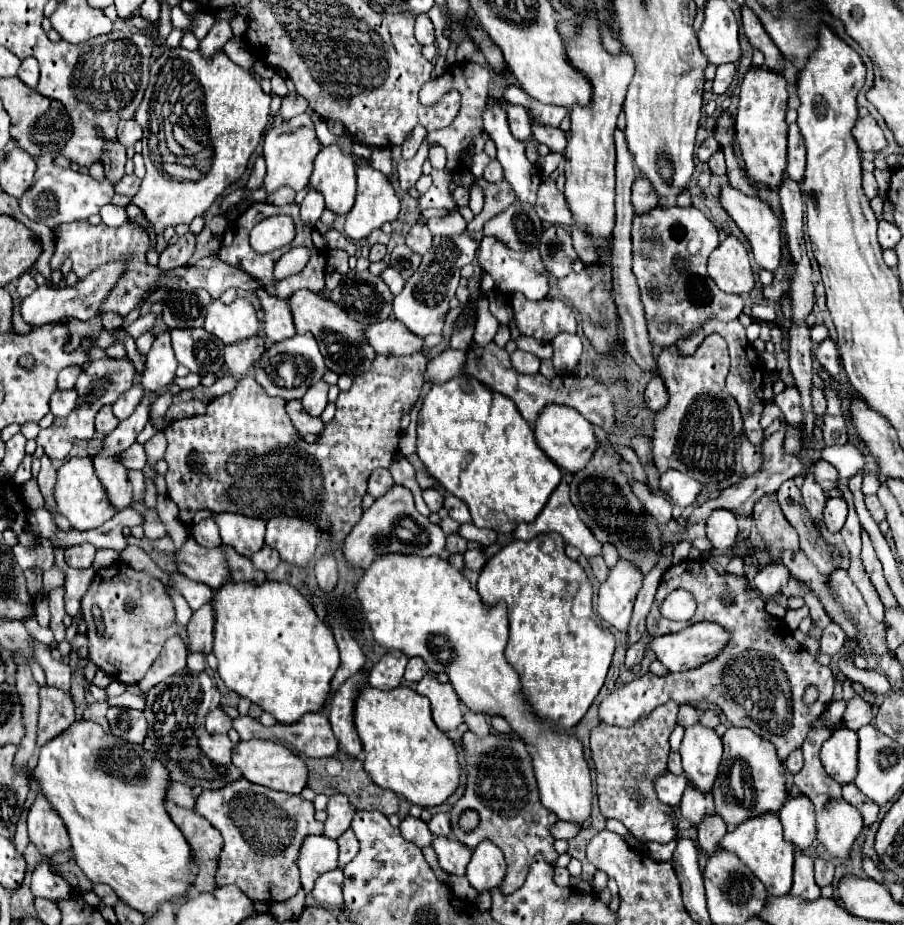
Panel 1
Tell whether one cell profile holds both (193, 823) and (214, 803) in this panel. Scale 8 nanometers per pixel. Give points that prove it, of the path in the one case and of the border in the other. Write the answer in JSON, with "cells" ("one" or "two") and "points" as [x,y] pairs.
{"cells":"two","points":[[194,809],[197,814],[206,818],[219,830],[223,837],[221,853],[218,855],[217,869],[214,873],[216,886]]}

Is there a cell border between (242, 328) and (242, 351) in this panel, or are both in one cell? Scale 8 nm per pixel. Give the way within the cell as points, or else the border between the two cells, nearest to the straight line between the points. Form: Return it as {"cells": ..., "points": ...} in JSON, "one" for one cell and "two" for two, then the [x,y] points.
{"cells":"two","points":[[226,347],[232,346],[233,344],[236,344],[240,341],[256,340],[258,337],[262,336]]}

